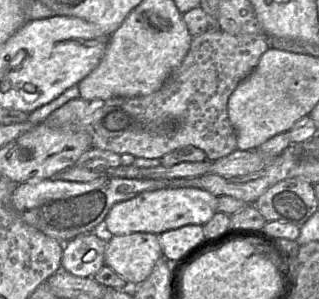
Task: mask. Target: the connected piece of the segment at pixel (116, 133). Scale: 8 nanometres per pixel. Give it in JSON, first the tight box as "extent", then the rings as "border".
{"extent":[44,29,270,162],"border":[[[210,29],[192,38],[184,60],[158,91],[146,96],[115,97],[108,100],[90,101],[79,97],[52,112],[44,122],[52,127],[80,127],[91,136],[93,148],[121,155],[160,159],[177,148],[194,146],[203,150],[207,159],[213,162],[237,149],[236,133],[228,116],[228,100],[269,47],[270,38],[265,33],[231,35],[221,29]]]}

